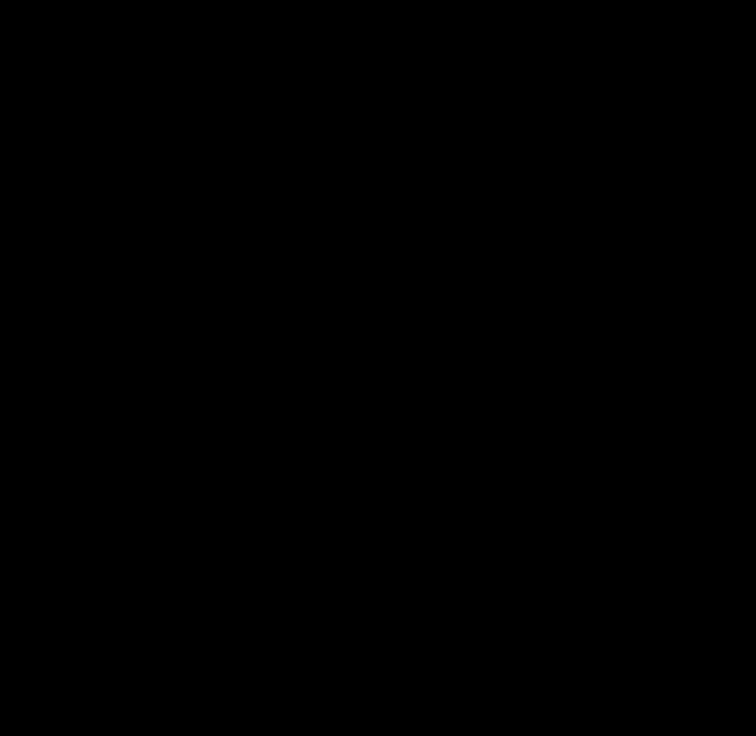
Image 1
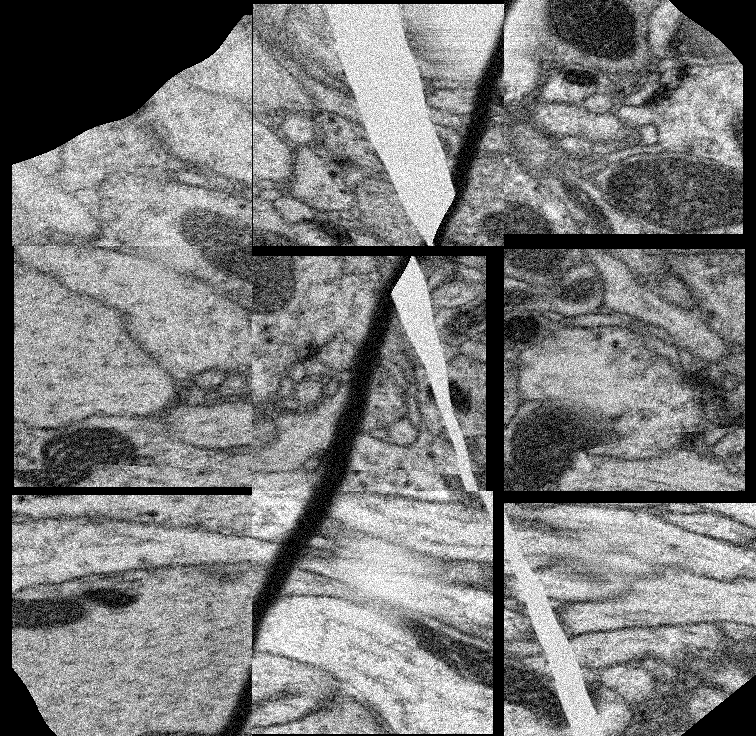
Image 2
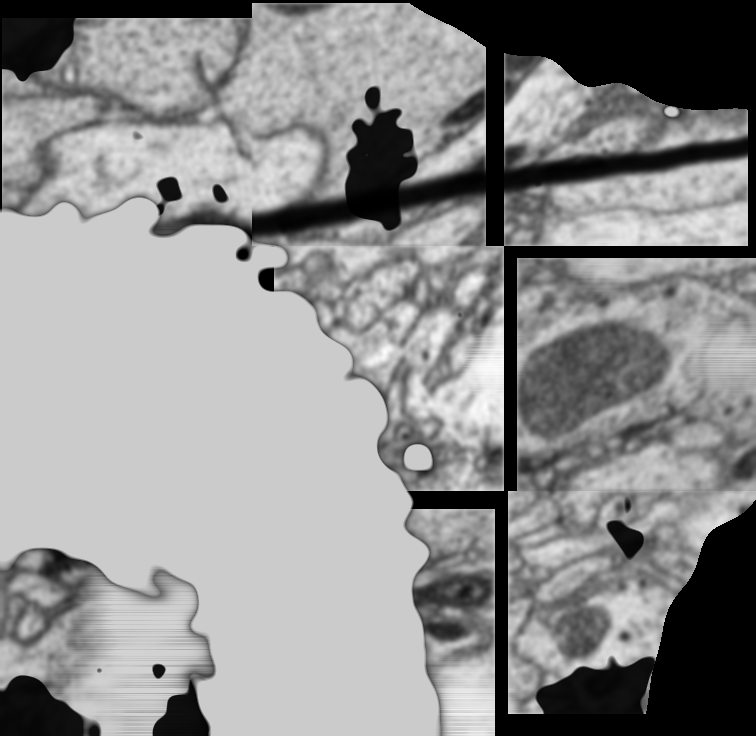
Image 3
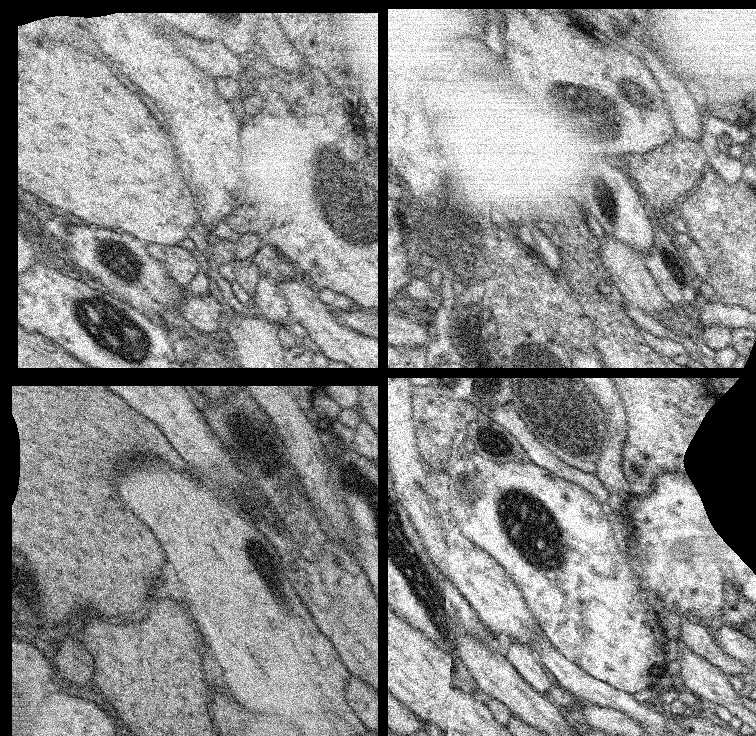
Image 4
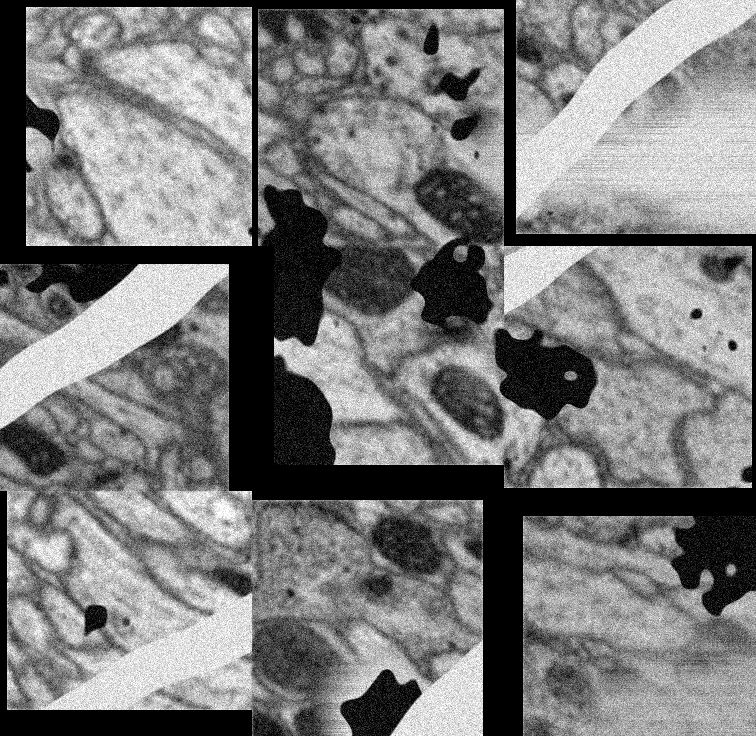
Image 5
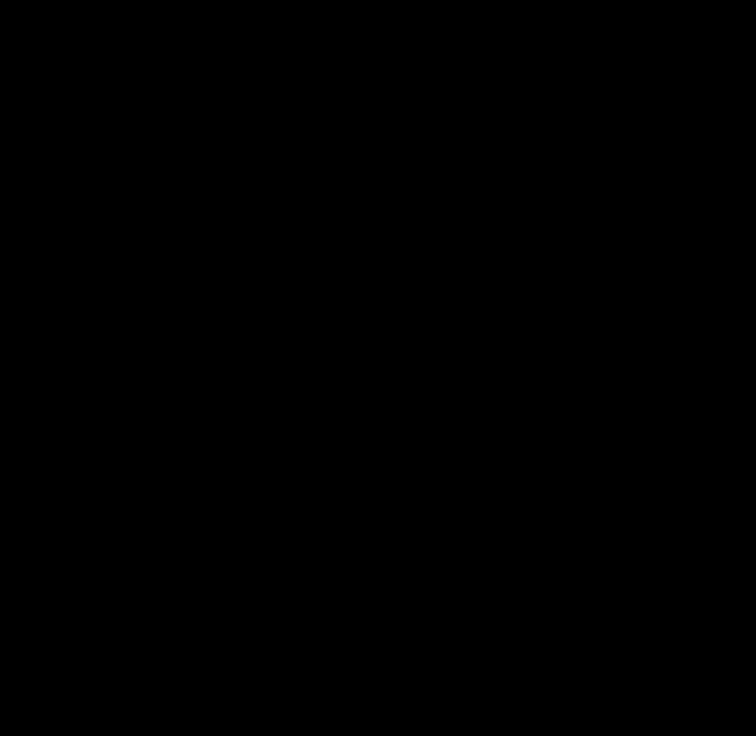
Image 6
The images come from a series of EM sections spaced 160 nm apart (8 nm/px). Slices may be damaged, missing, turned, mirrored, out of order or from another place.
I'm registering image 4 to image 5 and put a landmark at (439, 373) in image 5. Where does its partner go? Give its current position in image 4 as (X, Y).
(144, 359)

